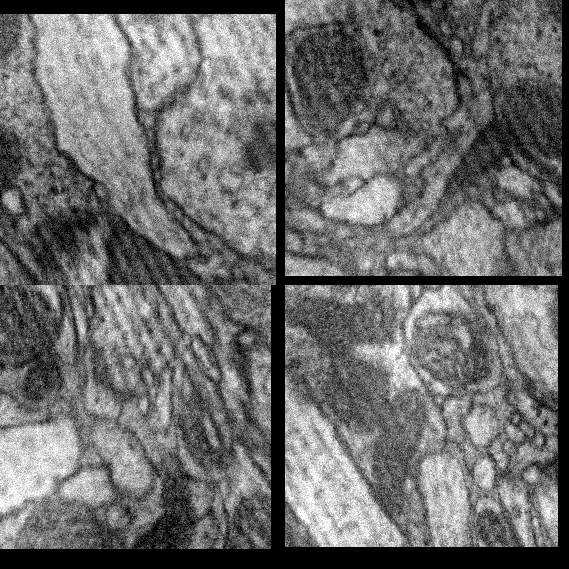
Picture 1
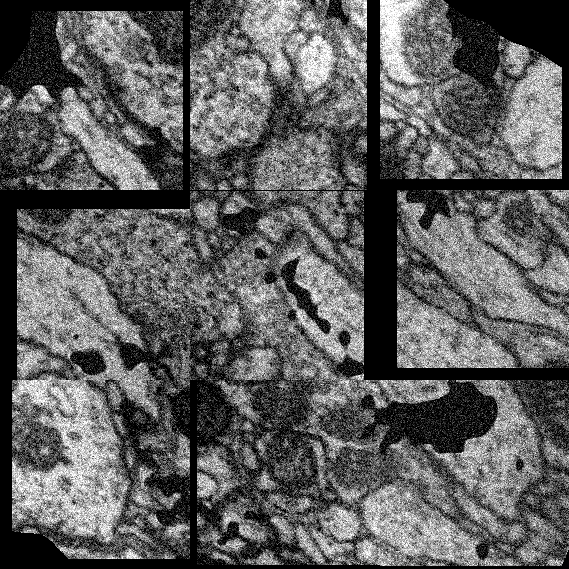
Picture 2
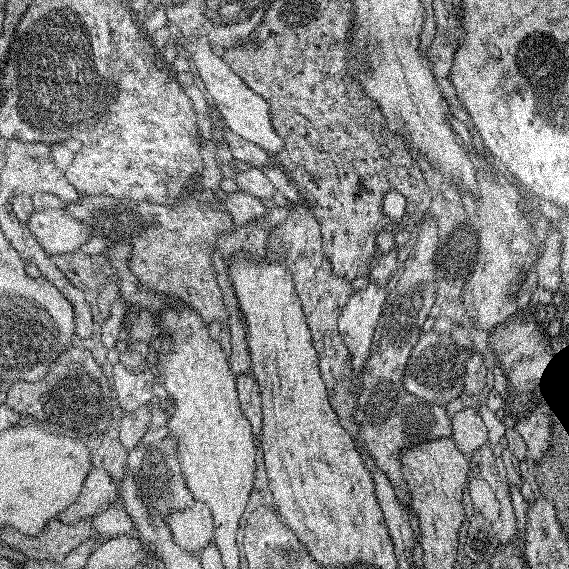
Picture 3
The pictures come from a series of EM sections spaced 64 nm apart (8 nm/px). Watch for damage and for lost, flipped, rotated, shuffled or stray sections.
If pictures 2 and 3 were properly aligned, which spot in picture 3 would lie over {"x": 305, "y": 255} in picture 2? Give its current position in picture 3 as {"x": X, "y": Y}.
{"x": 258, "y": 302}

